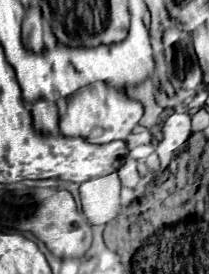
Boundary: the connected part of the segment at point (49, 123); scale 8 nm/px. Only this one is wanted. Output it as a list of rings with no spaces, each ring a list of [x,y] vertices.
[[[38,100],[32,104],[32,114],[34,114],[36,130],[44,130],[44,132],[58,130],[60,116],[58,116],[58,104],[56,102]]]

